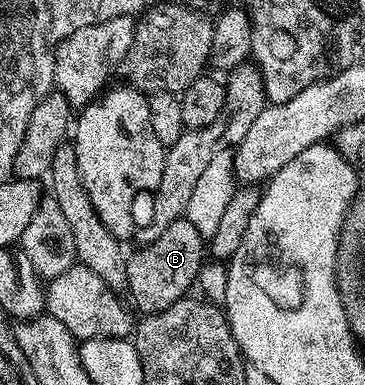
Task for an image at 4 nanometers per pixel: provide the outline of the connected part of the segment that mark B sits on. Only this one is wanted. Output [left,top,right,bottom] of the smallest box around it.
[126,219,206,314]

